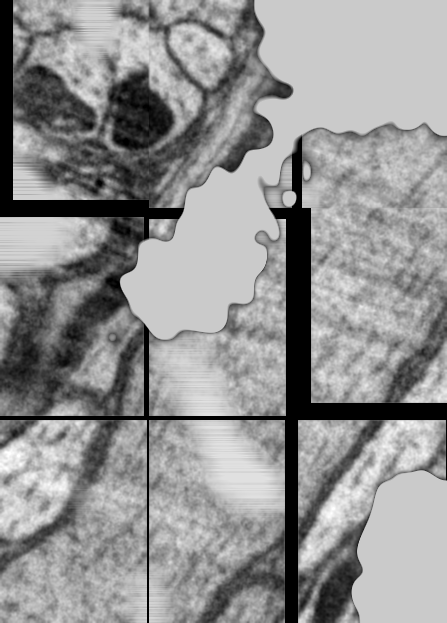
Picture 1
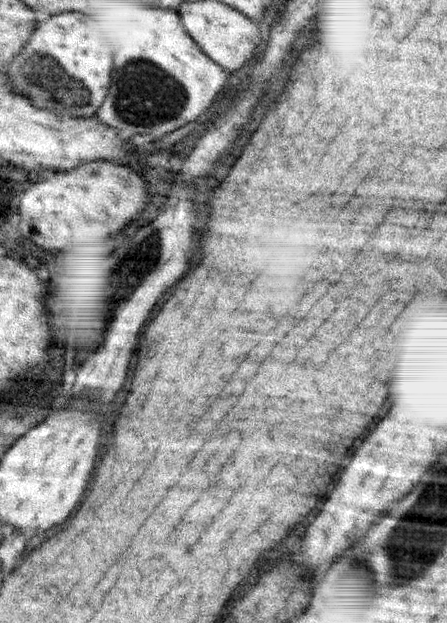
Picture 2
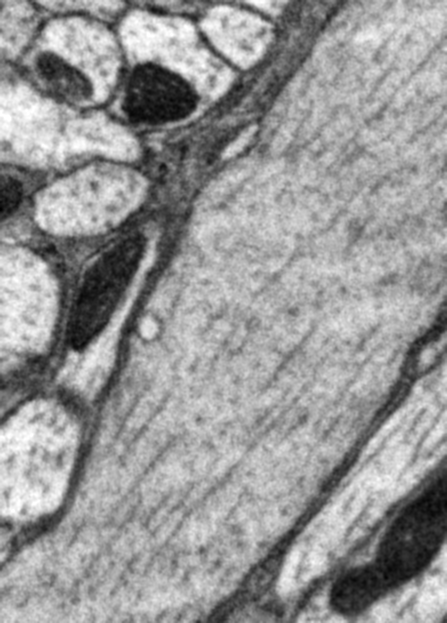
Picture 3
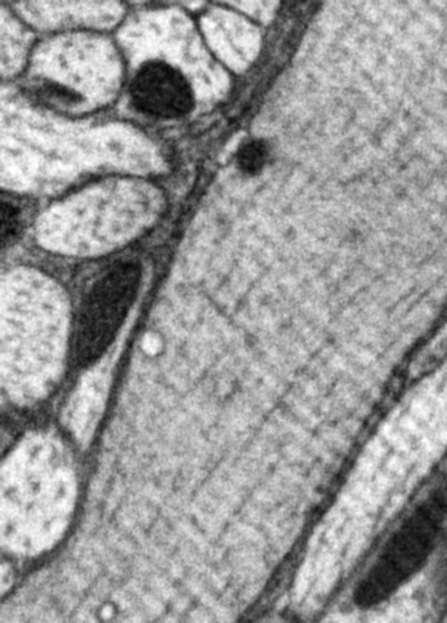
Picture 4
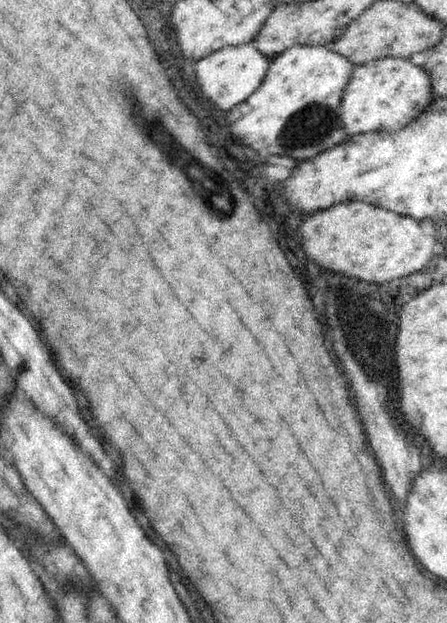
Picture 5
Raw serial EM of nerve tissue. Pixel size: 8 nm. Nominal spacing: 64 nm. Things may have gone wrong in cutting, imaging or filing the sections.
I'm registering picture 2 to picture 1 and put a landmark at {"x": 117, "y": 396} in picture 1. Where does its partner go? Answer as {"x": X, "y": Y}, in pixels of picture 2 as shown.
{"x": 133, "y": 374}

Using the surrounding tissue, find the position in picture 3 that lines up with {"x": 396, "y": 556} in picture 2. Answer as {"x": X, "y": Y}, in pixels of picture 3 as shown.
{"x": 391, "y": 550}

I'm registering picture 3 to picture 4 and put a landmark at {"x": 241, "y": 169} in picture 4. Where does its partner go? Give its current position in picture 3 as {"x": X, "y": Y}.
{"x": 251, "y": 164}

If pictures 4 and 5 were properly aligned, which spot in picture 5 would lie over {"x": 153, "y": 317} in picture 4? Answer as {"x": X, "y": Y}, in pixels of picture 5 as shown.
{"x": 317, "y": 343}

